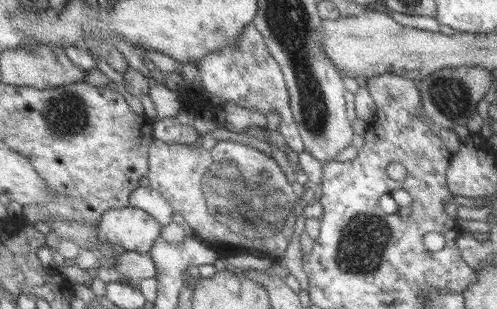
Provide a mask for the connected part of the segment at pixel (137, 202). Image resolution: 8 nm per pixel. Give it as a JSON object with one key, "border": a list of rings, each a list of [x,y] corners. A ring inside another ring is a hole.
{"border":[[[138,185],[129,194],[128,205],[149,214],[160,226],[171,222],[171,215],[174,213],[172,207],[159,195],[159,192],[147,186]]]}

